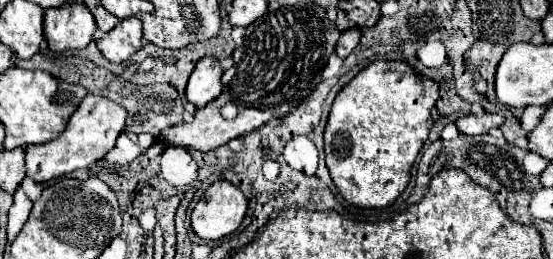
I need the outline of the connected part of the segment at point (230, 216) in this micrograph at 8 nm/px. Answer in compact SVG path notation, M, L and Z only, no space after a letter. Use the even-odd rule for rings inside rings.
M215 181L195 205L191 227L201 239L217 241L241 225L245 211L247 199L243 191L229 181Z

